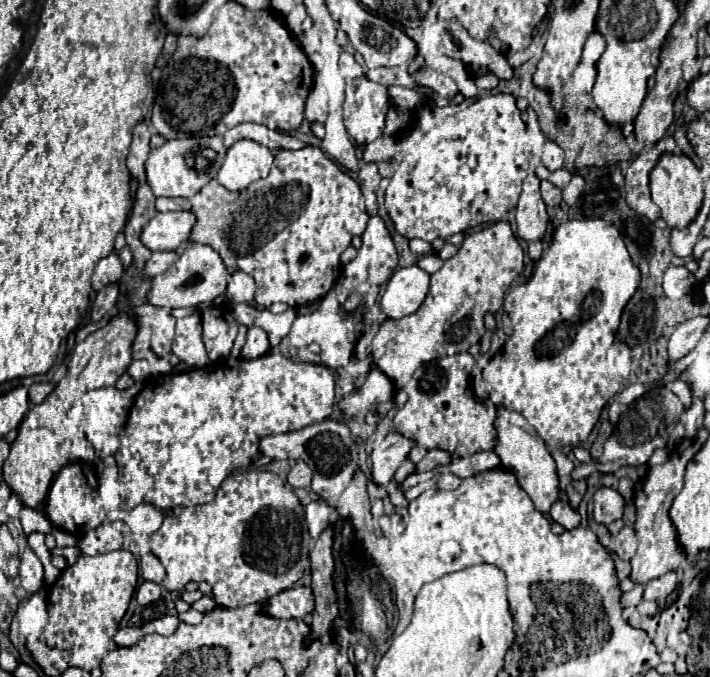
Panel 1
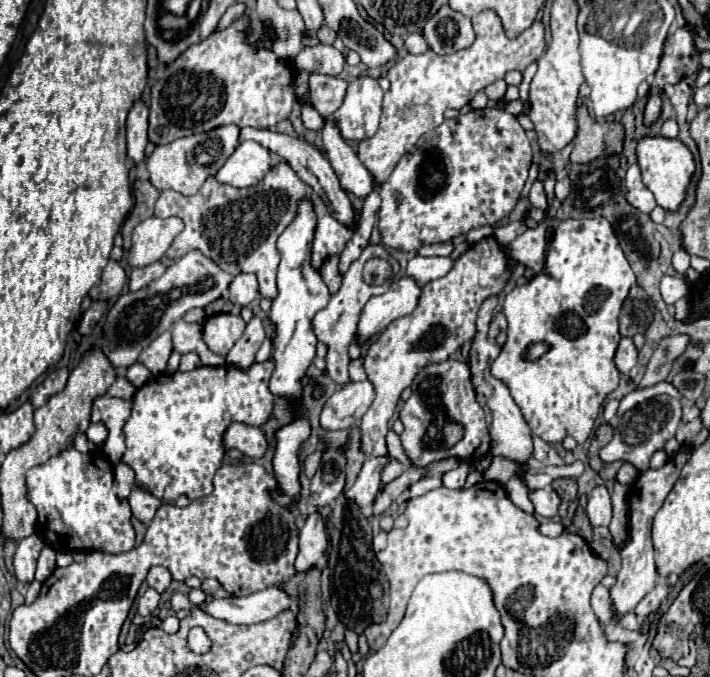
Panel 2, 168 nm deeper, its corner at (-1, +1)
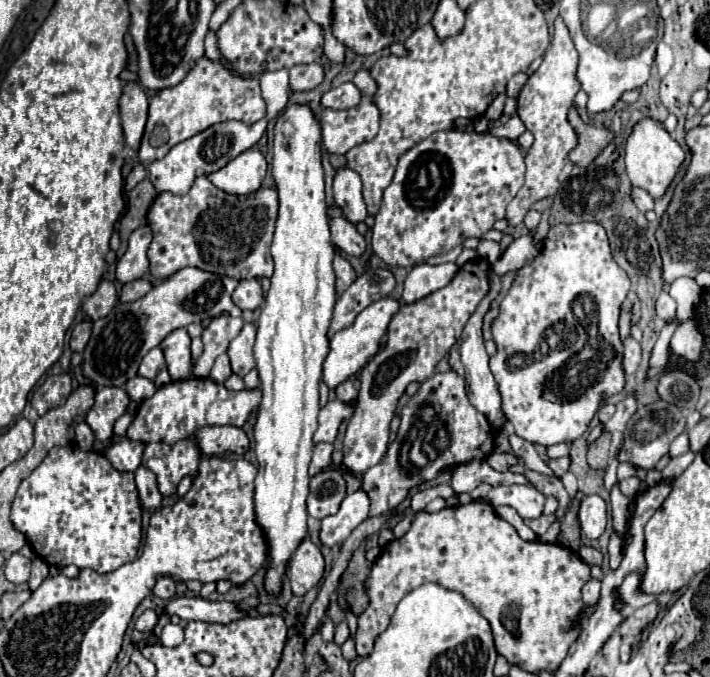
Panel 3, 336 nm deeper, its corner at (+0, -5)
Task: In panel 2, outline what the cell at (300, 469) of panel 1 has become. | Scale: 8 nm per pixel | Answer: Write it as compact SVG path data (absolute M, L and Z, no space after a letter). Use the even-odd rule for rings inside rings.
M319 449L319 451L311 453L311 455L305 459L305 463L303 463L303 473L305 473L309 479L315 475L315 471L317 471L317 467L319 467L319 463L321 463L321 457L323 457L323 451Z

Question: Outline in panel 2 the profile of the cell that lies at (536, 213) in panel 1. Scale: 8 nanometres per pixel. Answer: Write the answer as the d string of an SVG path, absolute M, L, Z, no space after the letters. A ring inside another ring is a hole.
M515 221L515 223L507 223L507 225L497 227L497 229L493 231L493 237L505 247L505 245L509 245L515 237L519 237L525 229L527 229L527 227L525 227L523 221Z

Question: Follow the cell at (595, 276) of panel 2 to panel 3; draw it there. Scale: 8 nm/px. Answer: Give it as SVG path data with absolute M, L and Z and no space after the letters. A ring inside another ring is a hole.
M576 223L576 225L554 225L554 227L550 227L550 231L544 239L542 253L536 257L536 261L530 267L522 267L518 271L518 279L514 281L508 295L504 297L504 301L500 305L500 315L496 317L496 321L492 325L494 343L498 347L498 353L494 357L490 357L490 371L494 373L494 379L496 379L498 389L502 393L502 409L504 409L504 415L506 415L504 433L508 436L510 433L516 433L530 443L540 443L540 445L546 445L546 447L556 445L556 443L574 443L576 439L580 439L586 433L592 417L596 415L596 411L600 407L600 403L624 389L622 341L618 337L618 313L620 313L620 305L626 299L628 291L630 291L630 279L624 273L624 269L620 269L618 263L614 261L606 231L600 223Z

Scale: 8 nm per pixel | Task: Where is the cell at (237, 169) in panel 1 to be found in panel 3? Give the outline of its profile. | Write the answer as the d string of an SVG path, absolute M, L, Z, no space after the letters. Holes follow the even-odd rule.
M248 149L232 159L226 167L210 173L208 179L222 189L224 193L232 195L246 195L260 189L262 179L266 177L266 159L258 149Z

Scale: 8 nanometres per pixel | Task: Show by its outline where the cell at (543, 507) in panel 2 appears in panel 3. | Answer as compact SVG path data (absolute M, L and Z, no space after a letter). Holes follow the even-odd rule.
M510 485L510 487L492 487L485 501L498 505L512 505L520 517L524 519L538 519L544 511L546 497L536 491L532 485Z

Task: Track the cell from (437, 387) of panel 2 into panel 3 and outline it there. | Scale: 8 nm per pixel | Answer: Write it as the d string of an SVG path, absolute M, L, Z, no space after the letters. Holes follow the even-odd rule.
M456 371L434 373L422 381L400 417L402 423L398 437L390 443L384 461L362 475L362 489L370 497L370 515L396 509L412 487L434 479L440 471L444 471L444 467L448 469L464 461L486 459L494 451L496 431L492 431L488 419L470 405L466 381Z

